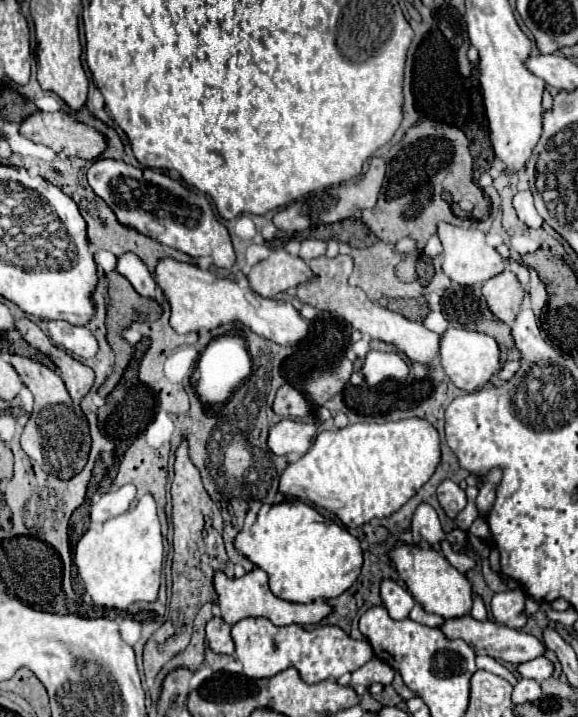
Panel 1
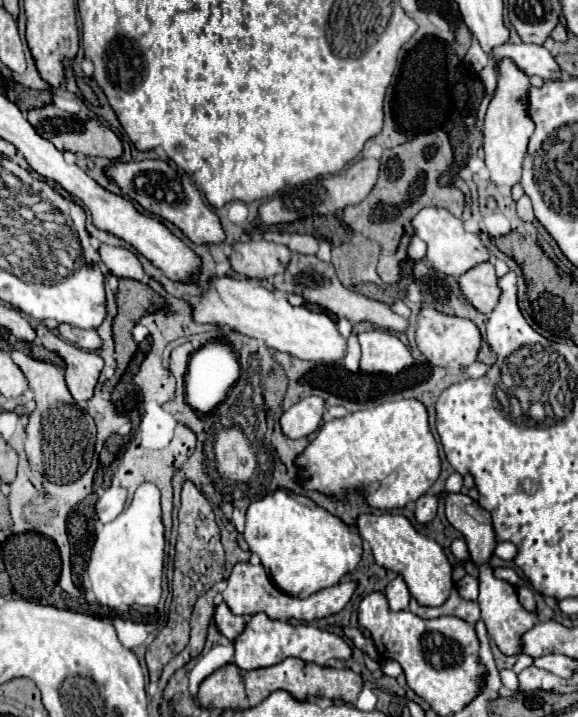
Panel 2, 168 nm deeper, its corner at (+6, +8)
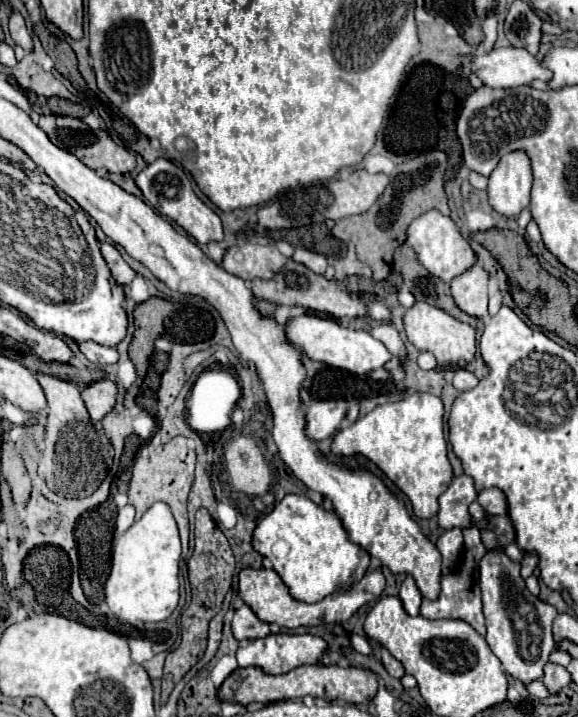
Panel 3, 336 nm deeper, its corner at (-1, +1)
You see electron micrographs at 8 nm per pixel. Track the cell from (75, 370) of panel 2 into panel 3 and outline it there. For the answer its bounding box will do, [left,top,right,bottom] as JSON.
[81,377,117,423]

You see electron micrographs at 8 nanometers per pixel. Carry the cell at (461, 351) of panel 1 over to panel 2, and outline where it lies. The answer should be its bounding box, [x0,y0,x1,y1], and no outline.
[416,306,480,370]

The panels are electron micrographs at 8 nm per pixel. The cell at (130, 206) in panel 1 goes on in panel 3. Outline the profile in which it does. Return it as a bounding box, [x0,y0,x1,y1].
[135,159,223,243]

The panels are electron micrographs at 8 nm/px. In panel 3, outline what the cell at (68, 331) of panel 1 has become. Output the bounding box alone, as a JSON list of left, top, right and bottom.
[77,341,119,365]

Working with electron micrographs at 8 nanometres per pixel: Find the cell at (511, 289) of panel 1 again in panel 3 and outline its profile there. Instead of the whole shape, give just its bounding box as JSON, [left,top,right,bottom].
[451,265,489,321]

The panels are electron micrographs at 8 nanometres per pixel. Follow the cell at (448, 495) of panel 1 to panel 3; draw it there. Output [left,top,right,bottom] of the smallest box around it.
[479,515,557,683]

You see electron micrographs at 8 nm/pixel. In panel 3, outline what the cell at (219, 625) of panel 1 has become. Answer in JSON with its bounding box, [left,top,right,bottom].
[231,605,271,641]

